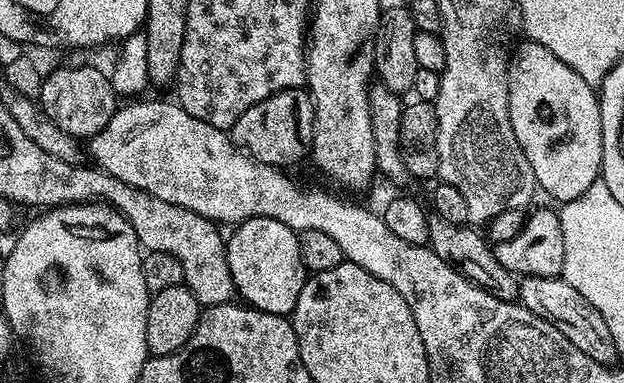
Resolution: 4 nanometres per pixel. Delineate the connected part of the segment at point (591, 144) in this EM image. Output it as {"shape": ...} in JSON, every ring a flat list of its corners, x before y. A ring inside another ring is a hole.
{"shape":[[524,41,513,50,508,60,508,108,514,137,518,137,543,194,545,191,563,205,582,197,598,182,602,175,602,117,597,92,566,61,558,61,546,45]]}

